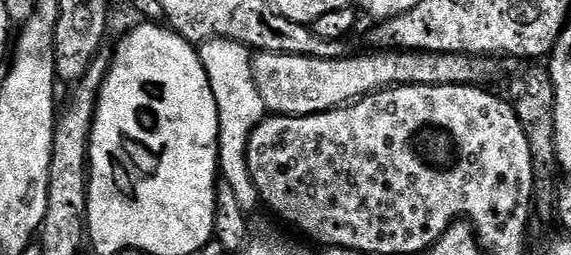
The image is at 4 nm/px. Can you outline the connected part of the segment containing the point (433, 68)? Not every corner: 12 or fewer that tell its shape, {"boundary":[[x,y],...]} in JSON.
{"boundary":[[257,52],[269,114],[309,117],[397,85],[470,85],[464,53]]}

